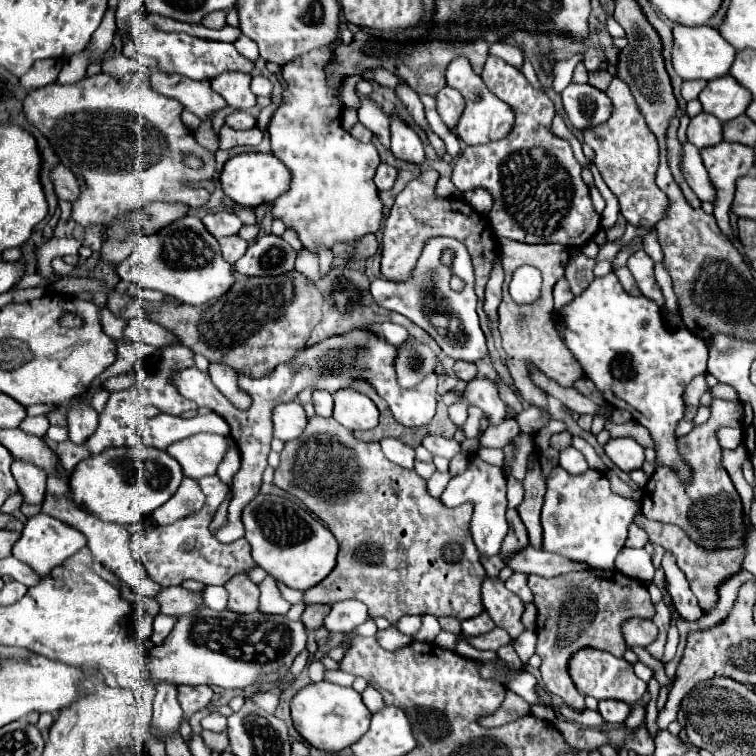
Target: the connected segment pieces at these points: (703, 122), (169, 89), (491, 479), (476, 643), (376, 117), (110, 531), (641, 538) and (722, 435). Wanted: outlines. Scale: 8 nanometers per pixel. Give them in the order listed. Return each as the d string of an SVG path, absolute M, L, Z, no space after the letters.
M702 112L690 120L686 136L696 148L714 146L722 140L722 122L716 116Z
M152 70L150 82L156 92L180 100L180 104L192 114L196 114L200 120L208 120L216 112L226 108L222 96L218 96L210 88L210 82L206 80L190 80L186 76L178 76L178 74L170 76L166 72Z
M472 456L468 460L466 472L460 476L452 478L442 492L442 504L444 506L454 506L454 504L474 504L478 506L478 514L472 516L470 522L470 534L472 540L482 556L496 556L500 552L500 544L508 532L508 522L506 522L506 478L502 474L502 468L496 468L492 464L486 464L482 458Z
M494 628L492 632L488 632L488 634L484 634L484 636L468 638L468 640L470 640L470 644L472 644L474 648L478 648L478 650L498 650L498 648L508 646L508 644L512 642L512 638L510 638L506 632L502 632L500 628Z
M358 94L360 96L360 102L362 102L362 106L360 106L360 110L358 110L358 120L368 128L368 130L372 130L374 134L376 134L376 138L380 140L380 144L386 148L386 150L390 150L390 120L382 114L382 110L374 104L374 102L370 102L366 96L362 96L362 94Z
M50 494L46 496L44 504L42 504L42 512L78 528L86 538L88 538L88 546L90 546L90 552L94 554L94 558L106 566L110 572L114 572L122 582L130 584L132 590L136 590L140 596L148 596L148 598L156 598L162 590L162 586L158 582L154 582L148 574L146 574L146 568L142 568L142 564L134 562L132 556L130 556L130 550L128 550L128 544L130 544L130 532L126 526L122 524L114 524L114 522L104 522L80 508L76 508L66 496L60 496L60 498L52 498Z
M632 524L632 526L628 528L626 546L628 546L628 548L642 548L646 542L648 542L648 534L646 534L642 528L638 528L636 524Z
M718 430L716 438L722 448L734 449L742 442L742 430Z

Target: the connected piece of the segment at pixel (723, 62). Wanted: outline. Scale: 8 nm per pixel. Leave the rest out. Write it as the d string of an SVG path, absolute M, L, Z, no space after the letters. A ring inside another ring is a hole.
M674 24L674 46L672 46L672 66L682 80L714 80L726 76L730 64L734 62L736 50L720 36L716 28L710 26L682 26Z

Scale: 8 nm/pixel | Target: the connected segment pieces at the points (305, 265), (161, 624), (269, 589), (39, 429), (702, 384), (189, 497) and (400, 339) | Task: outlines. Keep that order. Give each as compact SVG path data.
M306 248L298 252L298 258L296 258L296 270L310 276L314 282L318 280L318 256L314 252L308 252Z
M158 614L154 618L154 632L152 632L152 642L154 644L162 644L162 640L172 632L174 624L178 622L176 616L168 616L168 614Z
M266 576L260 584L260 606L262 614L286 614L290 610L290 602L286 602L280 594L280 588L272 576Z
M26 416L26 418L22 420L22 424L20 424L20 428L22 428L24 432L28 432L28 434L36 434L38 438L44 438L48 426L50 426L50 424L48 424L48 420L46 420L44 416L34 416L34 418Z
M705 373L694 377L684 392L685 405L699 407L700 398L708 389Z
M184 478L180 490L176 490L176 494L164 506L160 506L152 514L152 518L156 520L158 516L158 524L172 524L176 520L182 520L184 516L198 512L202 506L204 506L204 494L198 482L192 478Z
M384 322L382 326L382 336L392 342L392 344L404 344L410 340L410 332L404 328L404 326L398 326L398 324L390 324L390 322Z

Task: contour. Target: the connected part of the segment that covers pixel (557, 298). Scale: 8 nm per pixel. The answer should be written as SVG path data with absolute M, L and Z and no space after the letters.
M560 278L554 286L554 304L556 308L562 308L564 304L568 304L572 300L572 292L570 292L570 286L568 286L568 280L566 278Z

